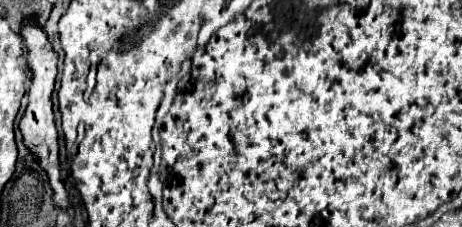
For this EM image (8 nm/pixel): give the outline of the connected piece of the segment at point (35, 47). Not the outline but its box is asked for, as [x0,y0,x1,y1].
[20,20,70,208]

